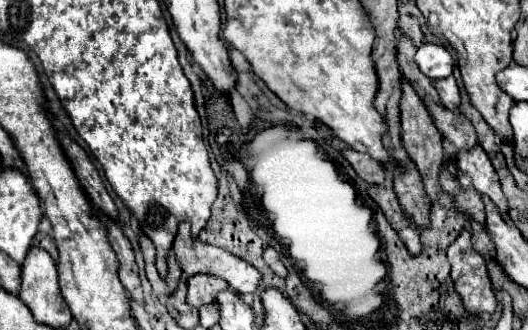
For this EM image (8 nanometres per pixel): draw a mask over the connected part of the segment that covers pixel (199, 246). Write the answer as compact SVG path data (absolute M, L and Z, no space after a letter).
M181 223L179 225L179 231L177 231L177 237L173 241L173 253L175 253L175 259L179 261L181 269L187 273L187 275L197 275L197 273L207 273L207 275L217 275L221 279L225 279L237 293L253 293L259 283L261 283L261 273L251 267L247 261L231 255L229 251L225 249L219 249L219 247L213 247L213 245L207 245L207 243L201 243L199 239L193 239L189 235L189 223Z

